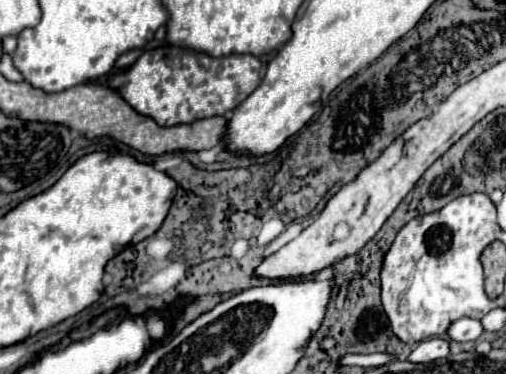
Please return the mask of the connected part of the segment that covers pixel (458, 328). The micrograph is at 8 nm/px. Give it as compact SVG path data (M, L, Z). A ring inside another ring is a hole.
M459 318L455 324L451 324L451 328L447 330L449 338L451 340L457 340L457 342L469 342L469 340L477 340L481 338L483 334L483 326L481 326L481 320L475 320L475 318Z

